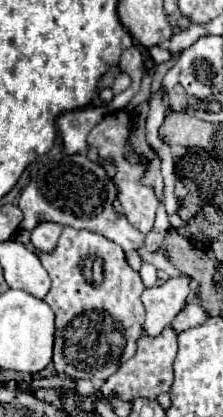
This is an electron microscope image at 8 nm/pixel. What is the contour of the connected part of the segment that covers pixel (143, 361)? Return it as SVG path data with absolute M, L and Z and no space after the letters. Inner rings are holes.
M166 328L160 336L152 338L152 336L142 336L138 340L138 350L136 354L126 360L124 364L120 364L118 372L114 376L110 376L102 386L100 392L106 398L120 398L120 400L134 400L134 396L142 396L142 398L150 398L156 400L158 394L168 392L172 386L172 378L174 378L174 358L178 352L178 342L176 342L176 334L172 328Z

